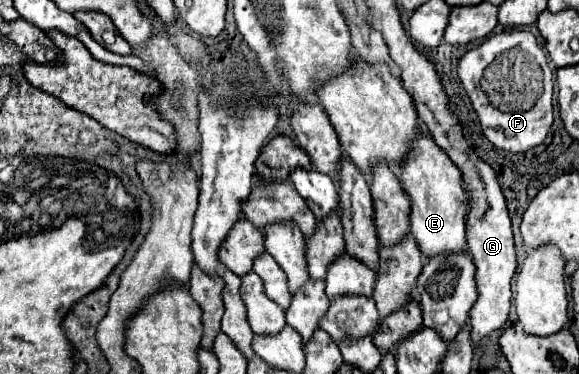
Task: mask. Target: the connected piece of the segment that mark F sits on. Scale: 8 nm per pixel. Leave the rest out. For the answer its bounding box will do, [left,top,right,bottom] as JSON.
[458,30,552,152]

